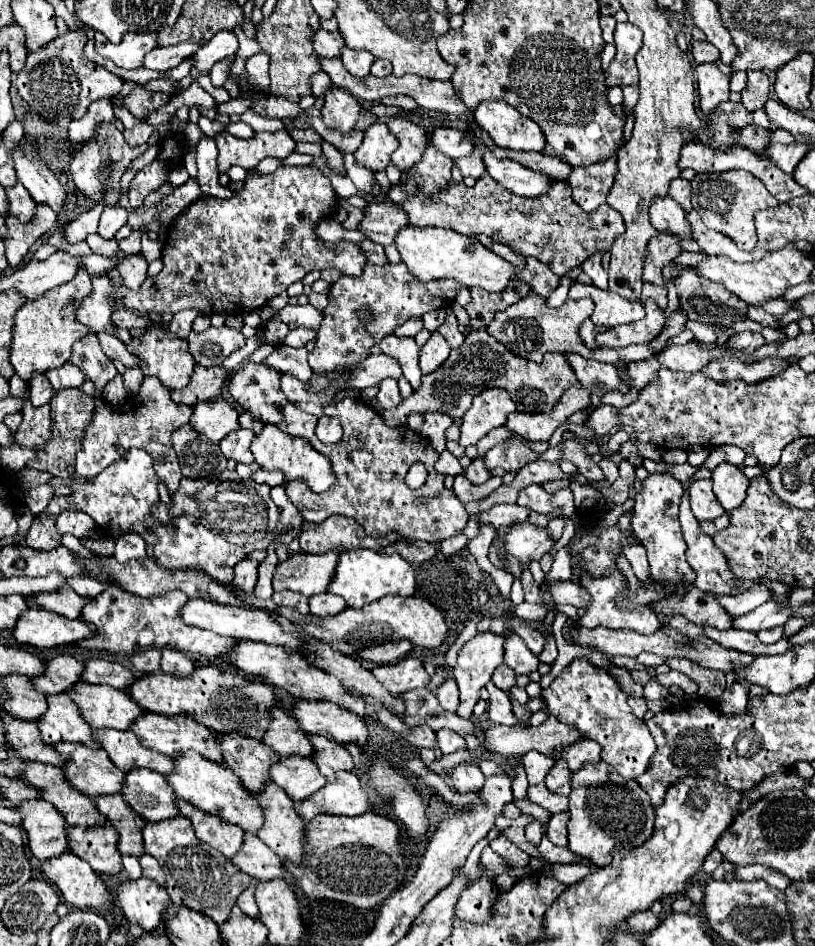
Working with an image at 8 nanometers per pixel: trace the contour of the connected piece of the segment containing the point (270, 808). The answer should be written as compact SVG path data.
M274 782L266 784L258 800L264 808L264 826L258 830L258 838L280 858L300 864L304 858L306 822L296 814L294 800Z

